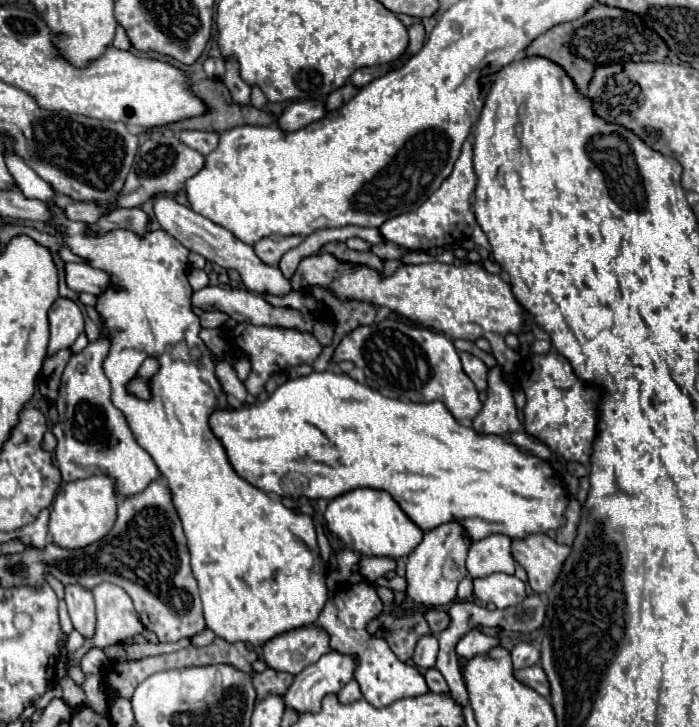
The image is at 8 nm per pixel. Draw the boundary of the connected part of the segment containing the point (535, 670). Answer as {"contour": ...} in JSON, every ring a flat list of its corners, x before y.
{"contour":[[530,666,530,668,516,670,516,678,522,680,526,686,534,688,538,694,550,698,550,684,548,684,548,678,546,678,546,674,540,666]]}

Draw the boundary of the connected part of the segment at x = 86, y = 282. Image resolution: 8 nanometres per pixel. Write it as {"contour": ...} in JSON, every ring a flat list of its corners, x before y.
{"contour":[[72,262,64,266,66,272,66,286,76,292,90,292,90,294,102,294,108,288,108,274,102,270,96,270,82,262]]}

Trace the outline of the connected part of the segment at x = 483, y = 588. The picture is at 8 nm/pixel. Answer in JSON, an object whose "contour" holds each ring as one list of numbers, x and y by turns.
{"contour":[[492,574,488,578,474,580,474,594,484,600,496,604,496,608,510,608,520,604,526,598,526,586,516,576,508,574]]}

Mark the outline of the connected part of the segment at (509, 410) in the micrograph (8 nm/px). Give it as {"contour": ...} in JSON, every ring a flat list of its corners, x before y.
{"contour":[[498,364,488,370,488,398,474,418,474,430,498,436,525,430,518,420,512,386,504,380]]}

